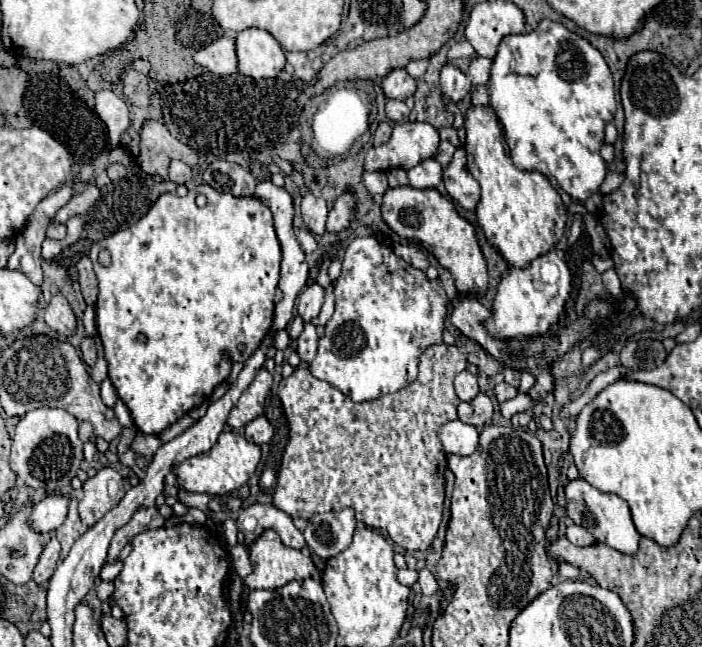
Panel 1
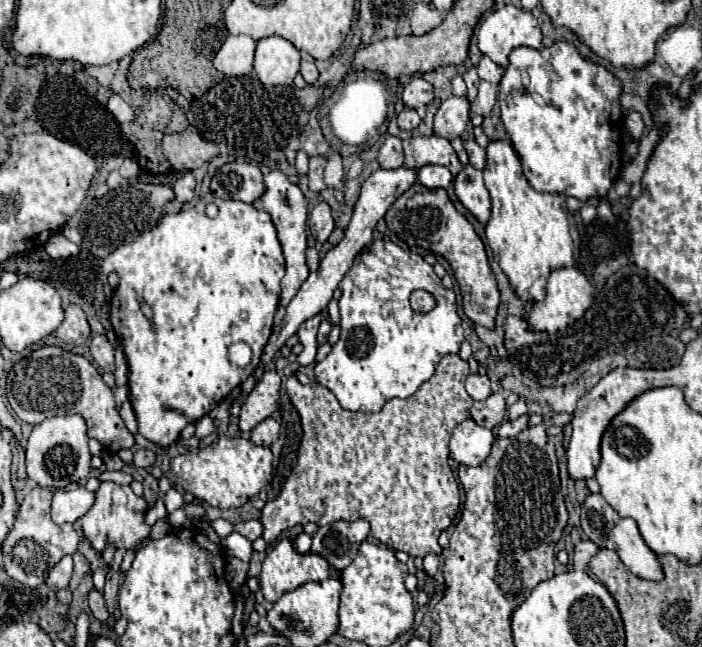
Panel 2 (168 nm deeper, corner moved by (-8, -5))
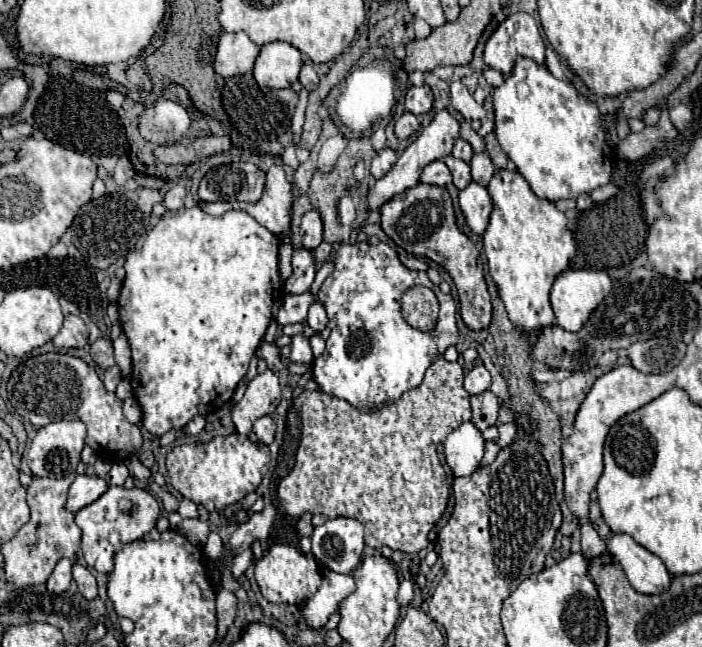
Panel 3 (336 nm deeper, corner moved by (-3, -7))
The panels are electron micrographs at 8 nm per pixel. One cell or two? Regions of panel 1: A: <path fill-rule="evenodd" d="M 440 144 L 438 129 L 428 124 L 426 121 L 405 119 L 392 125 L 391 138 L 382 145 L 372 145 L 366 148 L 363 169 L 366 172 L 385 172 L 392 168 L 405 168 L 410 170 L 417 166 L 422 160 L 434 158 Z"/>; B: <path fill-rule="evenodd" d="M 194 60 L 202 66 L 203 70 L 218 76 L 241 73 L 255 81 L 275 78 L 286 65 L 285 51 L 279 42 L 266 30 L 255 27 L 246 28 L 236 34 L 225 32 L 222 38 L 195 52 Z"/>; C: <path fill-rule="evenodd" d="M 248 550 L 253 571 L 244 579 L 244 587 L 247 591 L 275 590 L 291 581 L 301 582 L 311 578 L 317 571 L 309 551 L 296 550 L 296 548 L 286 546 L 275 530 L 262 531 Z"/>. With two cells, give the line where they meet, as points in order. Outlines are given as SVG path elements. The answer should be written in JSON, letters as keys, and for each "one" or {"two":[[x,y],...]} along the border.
{"A":"one","B":{"two":[[234,34],[235,53],[238,72]]},"C":"one"}

